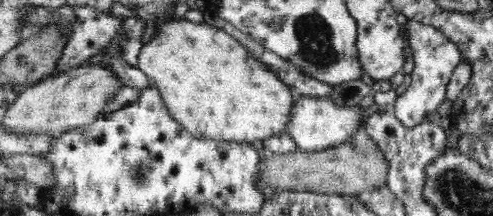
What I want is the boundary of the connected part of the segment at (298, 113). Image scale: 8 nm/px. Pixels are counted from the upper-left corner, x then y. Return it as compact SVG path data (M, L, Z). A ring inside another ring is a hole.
M299 96L291 106L291 112L285 124L285 134L295 142L297 151L317 152L335 148L356 134L363 126L367 113L359 106L349 108L337 106L333 101L329 101L329 97Z

